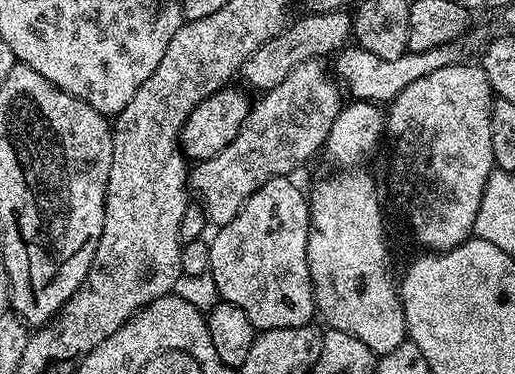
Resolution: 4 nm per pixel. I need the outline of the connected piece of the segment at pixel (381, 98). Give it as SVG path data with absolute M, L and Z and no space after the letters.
M453 45L441 46L432 48L428 52L416 52L415 54L407 52L396 60L380 60L380 56L372 56L372 52L367 50L346 48L333 59L335 62L334 66L332 62L332 70L348 94L348 89L350 89L351 99L365 100L375 104L389 104L400 92L404 92L404 88L408 88L408 84L451 65L455 61L454 49Z

